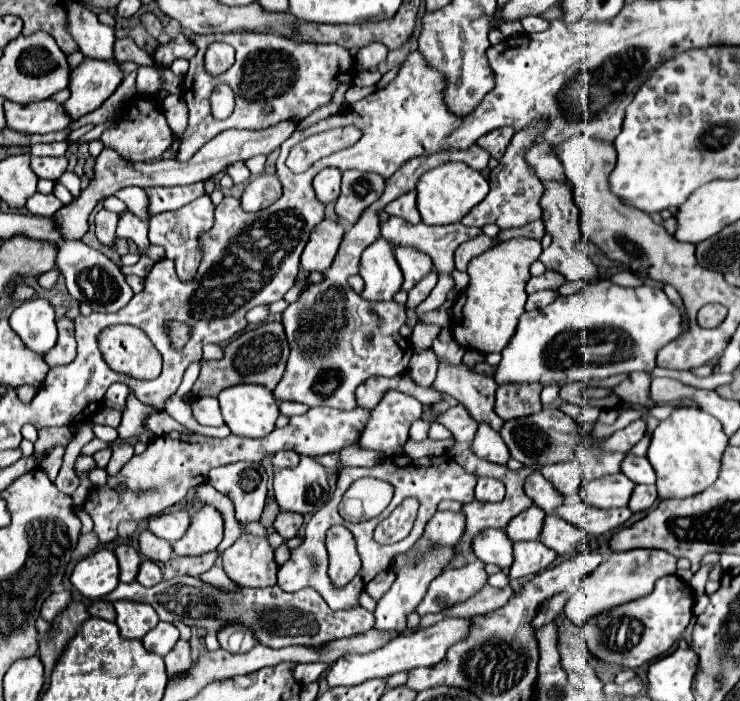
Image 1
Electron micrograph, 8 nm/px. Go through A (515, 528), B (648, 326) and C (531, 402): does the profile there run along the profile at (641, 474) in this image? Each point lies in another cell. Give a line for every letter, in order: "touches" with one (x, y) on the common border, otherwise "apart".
A: apart
B: apart
C: apart

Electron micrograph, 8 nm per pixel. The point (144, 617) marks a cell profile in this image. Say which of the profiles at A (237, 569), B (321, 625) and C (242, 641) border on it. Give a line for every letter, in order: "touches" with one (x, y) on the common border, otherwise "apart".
A: apart
B: touches (140, 601)
C: apart

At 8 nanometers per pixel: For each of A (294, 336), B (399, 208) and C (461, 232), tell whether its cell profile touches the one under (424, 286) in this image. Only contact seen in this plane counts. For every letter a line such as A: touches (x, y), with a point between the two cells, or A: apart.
A: touches (405, 314)
B: apart
C: touches (428, 293)

